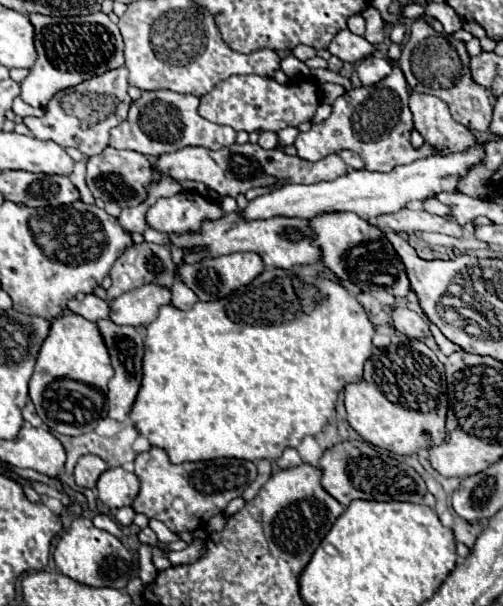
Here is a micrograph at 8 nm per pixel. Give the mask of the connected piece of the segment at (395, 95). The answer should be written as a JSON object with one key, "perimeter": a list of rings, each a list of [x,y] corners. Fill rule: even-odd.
{"perimeter":[[[398,66],[372,86],[360,86],[344,92],[332,102],[332,114],[320,124],[314,124],[308,132],[300,132],[294,146],[298,148],[298,156],[304,160],[322,160],[328,154],[340,150],[358,152],[366,162],[368,170],[374,172],[392,172],[394,166],[410,164],[418,158],[432,156],[430,146],[422,146],[414,150],[410,144],[412,112],[408,108],[408,82],[404,82],[404,74]]]}

